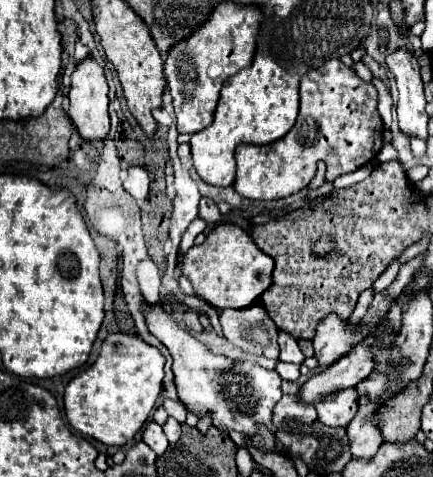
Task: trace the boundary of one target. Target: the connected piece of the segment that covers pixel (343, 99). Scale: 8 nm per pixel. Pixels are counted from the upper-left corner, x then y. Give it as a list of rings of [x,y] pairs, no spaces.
[[[329,59],[319,69],[311,69],[301,77],[301,109],[293,129],[281,141],[275,141],[271,145],[239,145],[235,149],[235,191],[247,199],[281,199],[305,189],[315,177],[319,161],[327,163],[327,181],[335,181],[339,175],[363,167],[383,147],[383,121],[377,111],[377,99],[377,89],[371,83],[363,81],[351,67],[343,65],[339,59]]]

